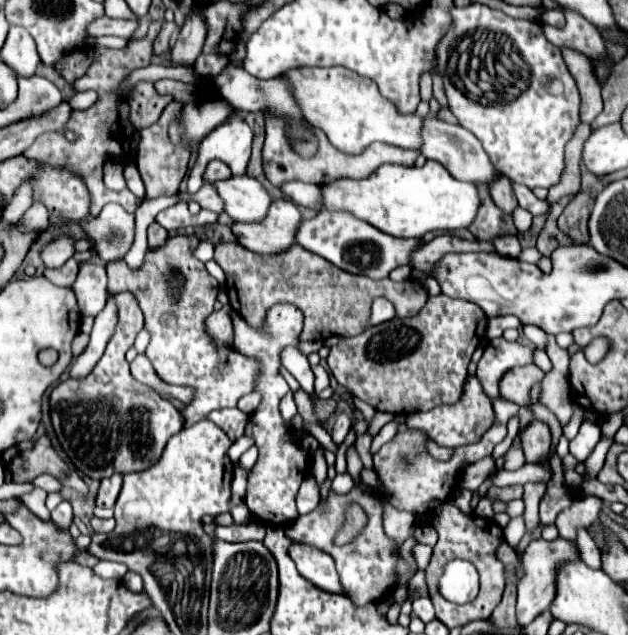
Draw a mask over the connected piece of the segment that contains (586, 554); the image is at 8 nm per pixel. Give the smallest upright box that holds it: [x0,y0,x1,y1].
[576,528,601,568]

